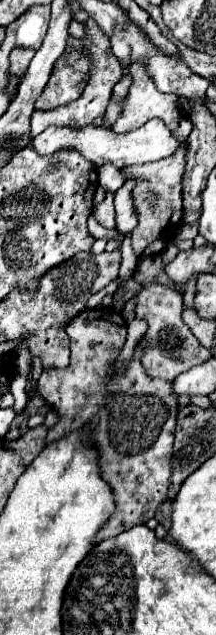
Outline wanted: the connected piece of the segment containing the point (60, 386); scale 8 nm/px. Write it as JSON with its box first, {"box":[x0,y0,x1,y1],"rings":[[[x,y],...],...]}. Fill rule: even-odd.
{"box":[37,307,177,541],"rings":[[[97,307],[97,309],[87,309],[87,311],[79,313],[79,315],[71,321],[71,325],[67,325],[67,335],[69,335],[69,339],[71,339],[71,363],[69,363],[65,369],[43,371],[41,377],[39,377],[39,381],[37,381],[37,393],[39,393],[43,399],[47,399],[47,403],[49,403],[57,413],[63,415],[61,421],[59,421],[53,429],[49,429],[47,443],[51,443],[51,441],[63,437],[63,435],[69,433],[69,431],[77,431],[77,429],[83,427],[83,423],[91,421],[91,427],[93,427],[93,443],[95,443],[95,447],[99,449],[99,455],[101,455],[103,477],[107,477],[107,483],[111,483],[111,487],[113,487],[113,491],[115,491],[115,503],[117,503],[115,515],[111,515],[111,519],[105,523],[103,531],[99,533],[99,539],[95,539],[95,541],[103,541],[103,539],[109,539],[109,537],[117,537],[119,533],[123,533],[123,531],[127,531],[127,529],[131,529],[131,527],[135,527],[135,525],[139,525],[139,523],[147,523],[149,519],[155,517],[155,511],[159,509],[159,505],[161,505],[163,501],[167,501],[167,489],[169,489],[169,481],[171,481],[171,455],[173,455],[173,439],[175,439],[175,421],[177,421],[177,397],[175,397],[175,393],[171,391],[171,383],[169,383],[169,381],[163,381],[163,379],[157,379],[157,377],[149,377],[149,375],[147,375],[147,371],[141,367],[141,355],[139,355],[137,349],[135,349],[135,353],[129,363],[127,373],[125,373],[123,377],[119,377],[119,381],[105,383],[105,377],[107,377],[107,373],[111,371],[111,365],[117,361],[117,355],[119,355],[119,351],[121,351],[121,347],[123,347],[123,343],[125,343],[125,335],[127,335],[127,323],[125,323],[125,319],[121,317],[121,313],[117,313],[115,309],[101,309],[101,307]]]}

